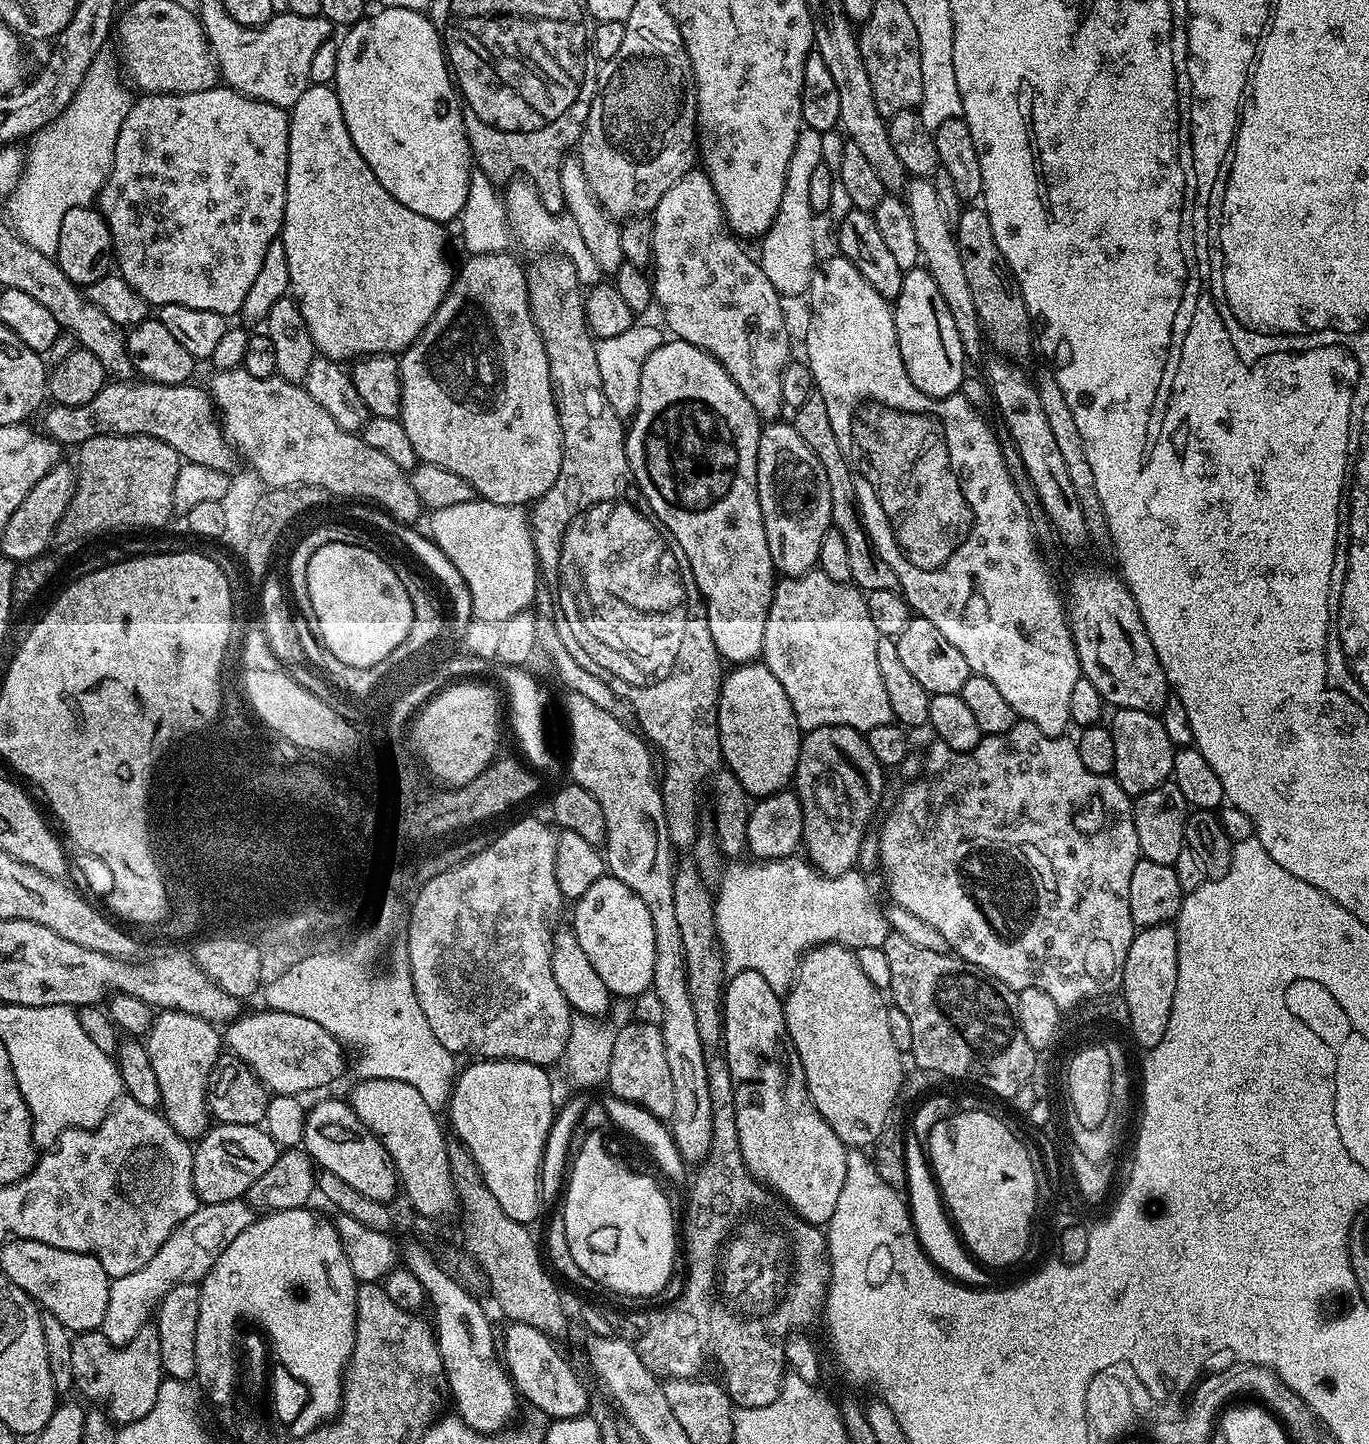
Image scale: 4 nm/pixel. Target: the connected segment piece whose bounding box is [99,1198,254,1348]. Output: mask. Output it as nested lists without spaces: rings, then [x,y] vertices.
[[[247,1199],[201,1204],[190,1218],[176,1225],[176,1229],[162,1244],[162,1250],[134,1274],[122,1274],[112,1280],[110,1302],[106,1305],[106,1318],[102,1318],[99,1331],[111,1347],[125,1348],[126,1345],[149,1323],[160,1299],[178,1284],[200,1284],[204,1275],[218,1262],[218,1254],[246,1230],[254,1219],[254,1209]]]

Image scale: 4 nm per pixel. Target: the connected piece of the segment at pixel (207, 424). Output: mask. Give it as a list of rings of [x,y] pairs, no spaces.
[[[124,378],[105,383],[104,388],[98,390],[98,394],[94,394],[94,398],[90,398],[90,402],[82,402],[82,406],[62,406],[53,403],[52,409],[48,413],[46,413],[47,411],[43,413],[43,416],[45,415],[43,435],[61,446],[67,446],[67,444],[79,446],[90,438],[99,436],[154,436],[157,440],[169,444],[187,463],[211,466],[214,470],[222,470],[227,473],[233,471],[234,449],[221,429],[211,395],[203,387],[195,388],[195,383],[192,382],[186,384],[128,383],[132,382]]]

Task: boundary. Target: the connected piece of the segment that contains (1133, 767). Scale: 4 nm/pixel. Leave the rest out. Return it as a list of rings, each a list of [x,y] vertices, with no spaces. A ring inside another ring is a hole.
[[[1117,708],[1111,716],[1110,727],[1114,738],[1114,775],[1126,795],[1135,798],[1169,783],[1177,749],[1170,742],[1166,734],[1166,726],[1162,726],[1159,715],[1146,710]]]

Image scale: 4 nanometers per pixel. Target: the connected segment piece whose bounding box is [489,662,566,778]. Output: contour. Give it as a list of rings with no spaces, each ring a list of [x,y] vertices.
[[[495,663],[489,668],[493,681],[498,680],[506,697],[506,706],[510,708],[510,728],[522,752],[523,761],[535,771],[544,772],[550,778],[556,778],[566,770],[565,761],[559,760],[550,748],[546,738],[546,712],[548,710],[548,694],[537,678],[522,671],[516,664]]]

